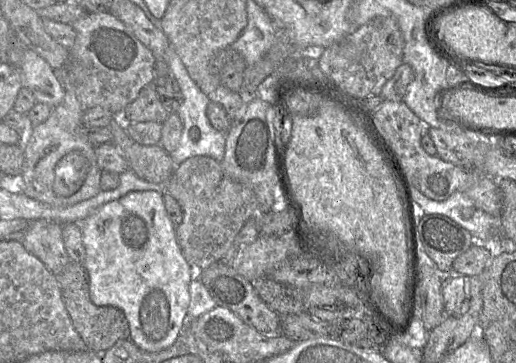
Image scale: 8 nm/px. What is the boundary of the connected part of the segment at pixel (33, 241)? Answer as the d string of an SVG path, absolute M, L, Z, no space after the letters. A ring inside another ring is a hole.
M45 219L31 221L21 240L24 248L55 276L70 261L63 243L62 227L63 224Z

